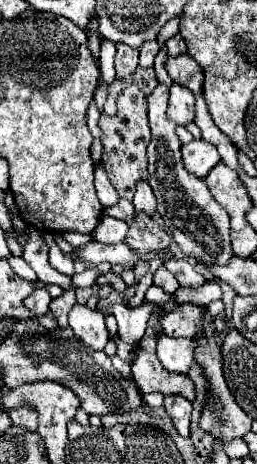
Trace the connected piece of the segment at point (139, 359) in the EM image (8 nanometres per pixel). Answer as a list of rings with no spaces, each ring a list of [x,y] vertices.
[[[157,311],[149,319],[147,333],[135,349],[135,359],[131,365],[133,377],[135,377],[135,381],[143,393],[159,391],[163,395],[183,395],[185,399],[193,401],[195,393],[193,393],[191,379],[187,375],[181,375],[181,373],[165,371],[165,367],[157,359],[155,331],[159,331],[159,317],[161,317],[161,311]]]

